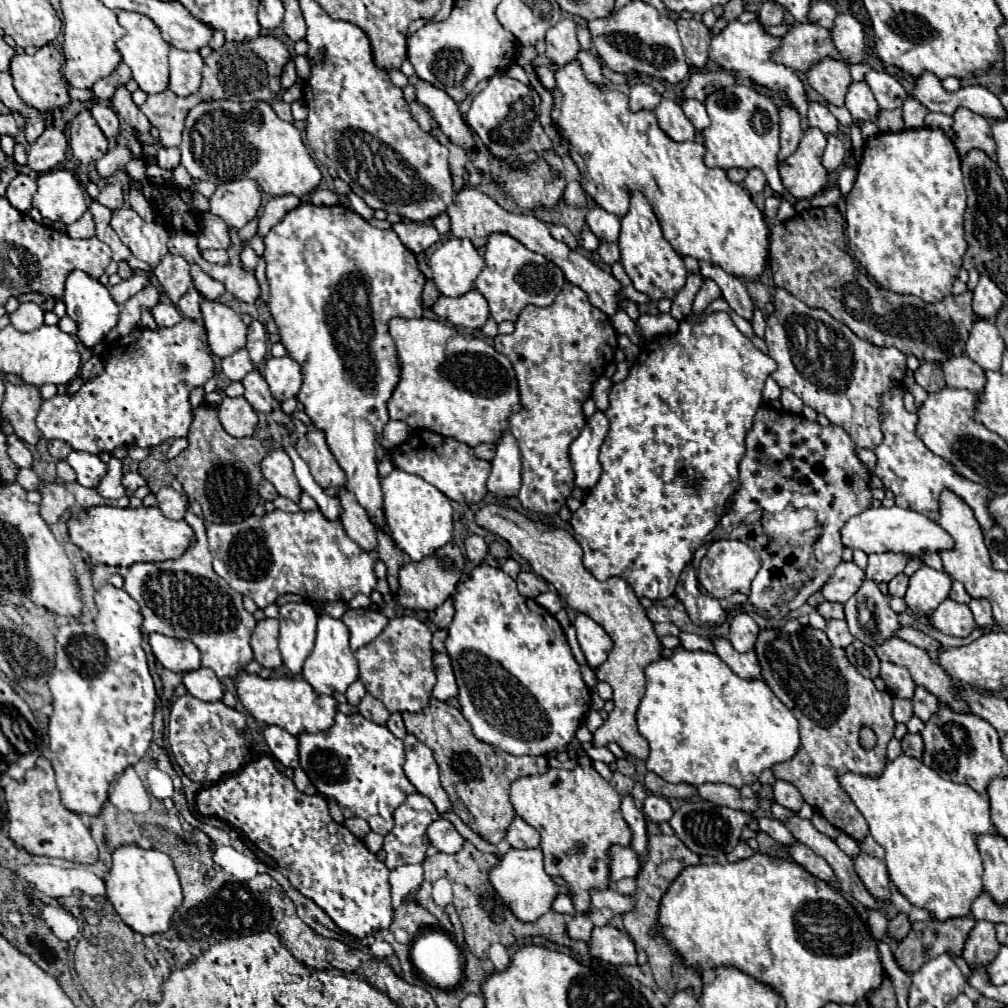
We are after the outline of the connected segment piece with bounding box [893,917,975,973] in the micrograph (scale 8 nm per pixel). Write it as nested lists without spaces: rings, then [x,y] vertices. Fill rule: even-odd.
[[[953,917],[953,919],[947,919],[947,921],[935,921],[933,919],[933,921],[925,921],[925,923],[917,921],[917,923],[913,923],[911,933],[897,945],[897,949],[893,953],[895,961],[903,971],[913,973],[941,953],[951,951],[955,955],[961,955],[963,947],[965,947],[965,941],[967,941],[967,935],[971,933],[973,927],[975,927],[975,919],[971,919],[971,917]]]

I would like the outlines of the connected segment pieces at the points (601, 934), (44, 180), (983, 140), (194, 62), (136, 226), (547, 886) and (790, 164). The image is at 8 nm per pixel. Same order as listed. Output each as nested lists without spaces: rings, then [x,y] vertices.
[[[613,925],[593,929],[589,953],[613,965],[637,965],[637,951],[631,937]]]
[[[47,171],[37,177],[33,207],[39,209],[45,219],[69,225],[87,209],[87,195],[71,171]]]
[[[959,107],[959,111],[955,111],[955,115],[953,115],[953,131],[959,137],[955,147],[961,155],[961,159],[971,149],[981,149],[989,157],[993,157],[995,141],[993,141],[993,135],[991,135],[989,121],[985,117],[973,113],[971,109]]]
[[[171,47],[169,65],[171,65],[169,89],[175,95],[187,97],[199,89],[203,69],[203,57],[199,55],[199,51],[179,51],[177,47]]]
[[[123,207],[113,211],[111,227],[137,259],[155,267],[167,255],[167,229],[156,222],[143,221],[133,209]]]
[[[509,849],[499,861],[497,865],[491,867],[489,871],[489,883],[495,889],[495,893],[499,895],[501,903],[505,907],[511,909],[511,913],[525,923],[531,923],[535,919],[539,919],[541,915],[545,915],[547,911],[553,909],[553,901],[565,893],[567,897],[571,897],[569,889],[559,887],[551,875],[545,873],[543,869],[543,853],[541,849]]]
[[[817,127],[805,129],[793,155],[777,165],[785,189],[797,199],[811,199],[827,187],[827,171],[821,165],[827,147],[825,135]]]

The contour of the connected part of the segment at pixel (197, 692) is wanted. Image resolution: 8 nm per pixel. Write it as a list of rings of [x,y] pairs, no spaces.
[[[201,667],[197,671],[183,673],[183,685],[193,697],[201,701],[221,701],[223,699],[223,685],[211,669]]]

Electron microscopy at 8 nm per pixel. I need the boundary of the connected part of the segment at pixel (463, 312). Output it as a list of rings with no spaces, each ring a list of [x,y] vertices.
[[[471,289],[459,297],[441,295],[435,301],[433,311],[441,319],[447,319],[453,325],[467,327],[467,329],[481,329],[489,317],[487,301],[483,299],[483,295],[479,295],[477,289]]]

